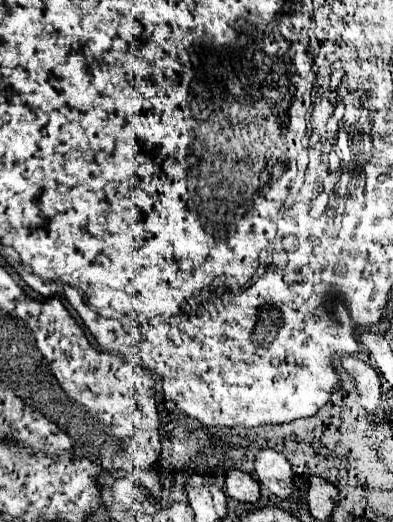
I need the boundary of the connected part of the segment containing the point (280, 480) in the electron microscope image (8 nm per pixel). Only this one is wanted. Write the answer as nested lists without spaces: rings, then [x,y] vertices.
[[[264,448],[256,454],[256,474],[258,480],[278,498],[288,500],[294,492],[294,474],[290,468],[290,462],[284,458],[284,454]]]

